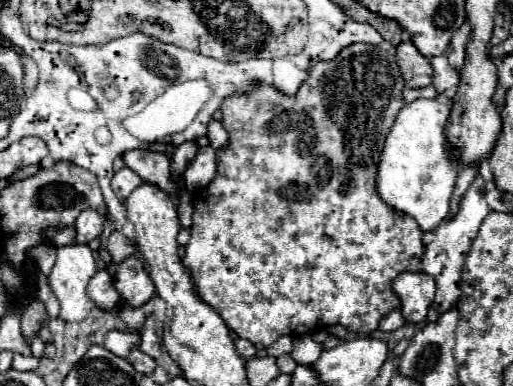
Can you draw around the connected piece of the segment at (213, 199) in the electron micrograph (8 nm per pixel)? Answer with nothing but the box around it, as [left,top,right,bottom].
[183,43,425,349]

